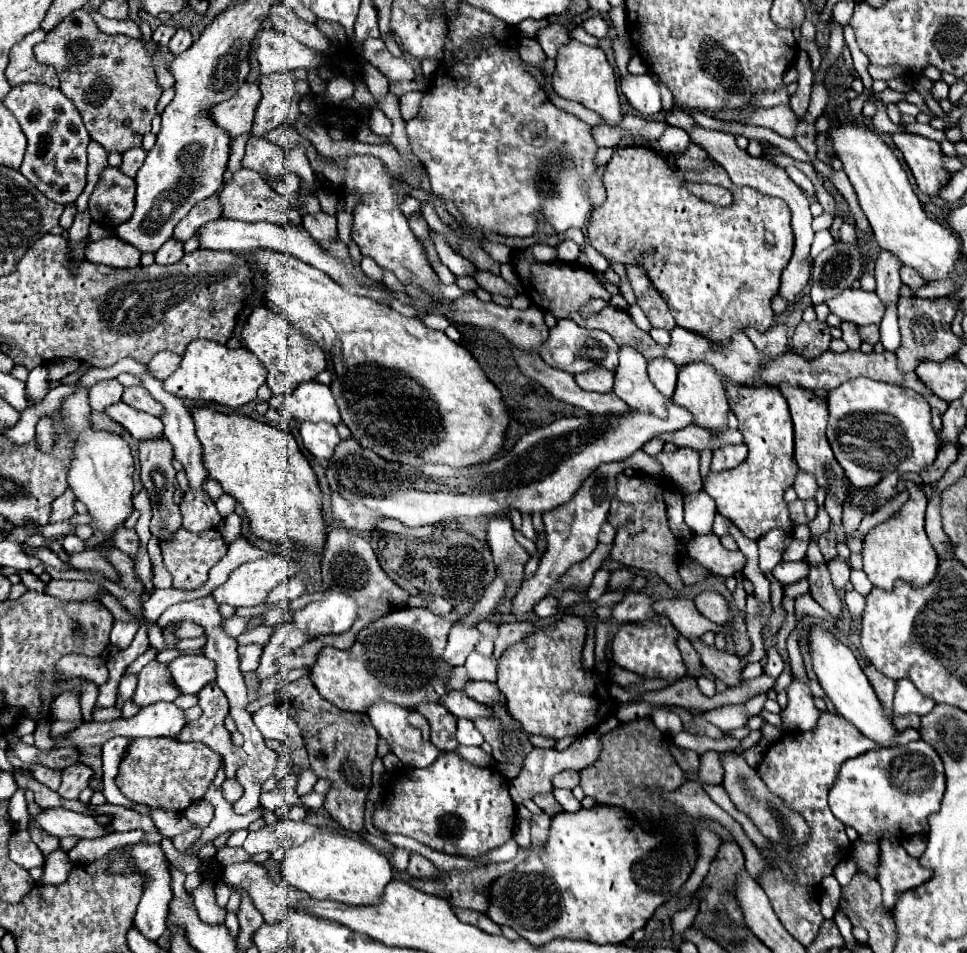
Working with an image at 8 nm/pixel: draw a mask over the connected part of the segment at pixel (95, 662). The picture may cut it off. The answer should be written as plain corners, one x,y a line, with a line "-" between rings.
64,654
56,662
54,668
64,678
80,676
80,678
88,678
96,684
104,684
108,680
108,668
106,668
104,658
88,658
82,654

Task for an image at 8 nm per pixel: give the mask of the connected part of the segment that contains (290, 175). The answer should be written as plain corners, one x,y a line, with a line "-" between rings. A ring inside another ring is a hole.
286,172
284,174
284,180
280,180
278,184
270,184
274,190
278,190
280,194
286,194
286,196
292,196
292,194
296,194
298,192
298,188
300,188
300,178
298,178
298,174
294,174
294,172

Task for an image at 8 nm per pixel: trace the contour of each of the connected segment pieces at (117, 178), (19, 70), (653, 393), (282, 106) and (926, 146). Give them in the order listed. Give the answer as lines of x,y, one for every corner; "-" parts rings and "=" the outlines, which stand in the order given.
108,166
88,200
88,212
92,220
100,222
106,228
116,228
128,218
132,218
134,212
134,194
136,194
136,182
134,178
124,176
118,168
=
40,28
36,32
30,32
24,40
20,40
20,44
16,44
12,48
10,64
6,68
6,78
8,78
10,86
22,84
22,82
36,82
36,84
58,88
56,70
52,66
38,64
34,58
34,52
32,52
34,44
44,40
44,36
46,36
46,32
=
620,346
620,364
616,368
614,394
624,400
632,410
650,412
656,416
666,416
668,400
652,386
646,374
646,360
636,352
636,348
=
282,72
260,78
262,102
256,110
256,120
252,126
252,136
264,138
264,132
280,126
286,120
290,104
294,102
294,74
=
896,132
892,134
892,140
902,152
918,188
928,196
936,196
940,188
948,184
948,172
942,166
938,142
908,132

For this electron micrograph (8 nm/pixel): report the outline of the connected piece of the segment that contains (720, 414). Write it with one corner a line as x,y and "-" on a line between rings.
688,364
684,368
678,370
678,384
676,384
676,392
674,392
674,402
678,406
684,406
686,410
690,410
694,414
694,422
696,426
708,428
708,430
720,430
722,426
728,424
726,414
730,410
728,404
728,392
726,386
732,380
726,378
722,372
716,372
716,368
708,366
708,364

